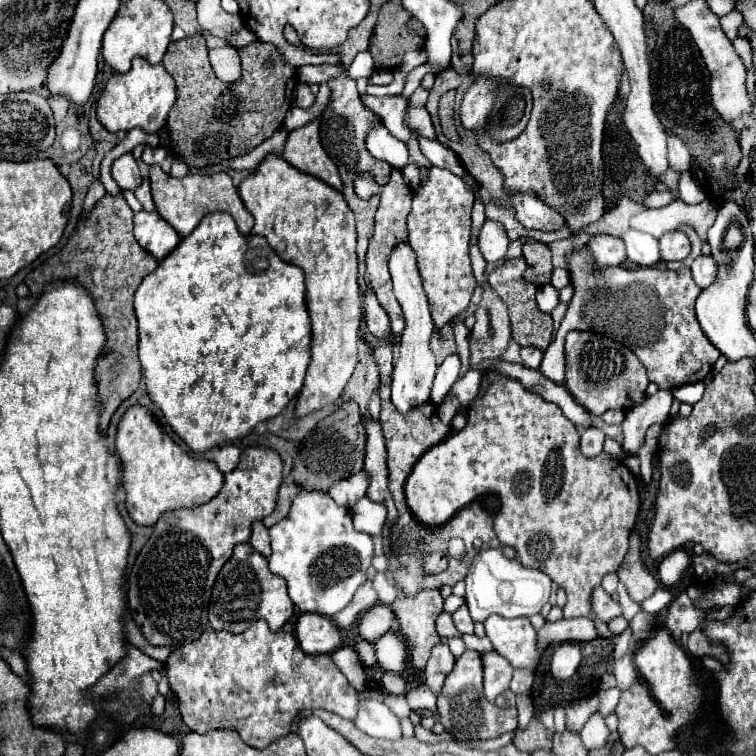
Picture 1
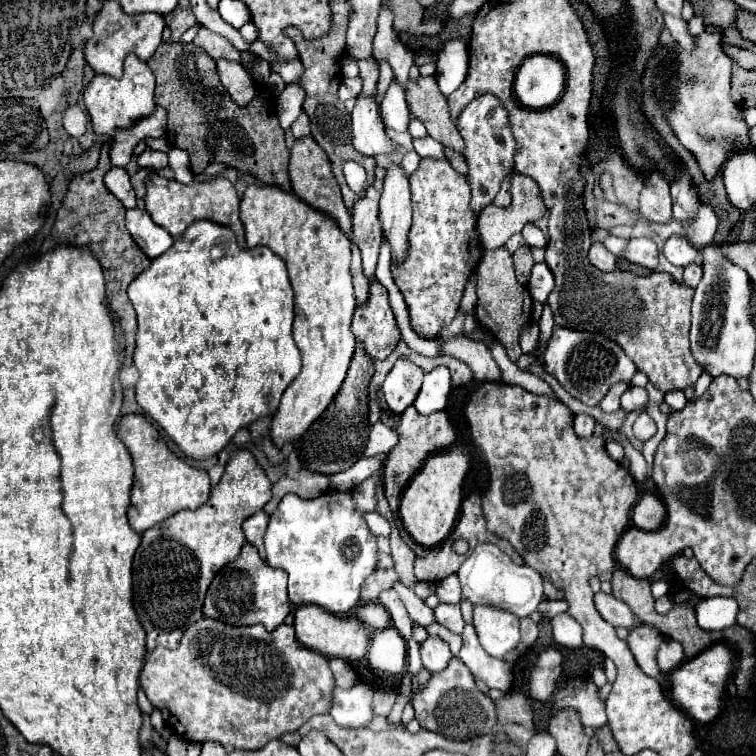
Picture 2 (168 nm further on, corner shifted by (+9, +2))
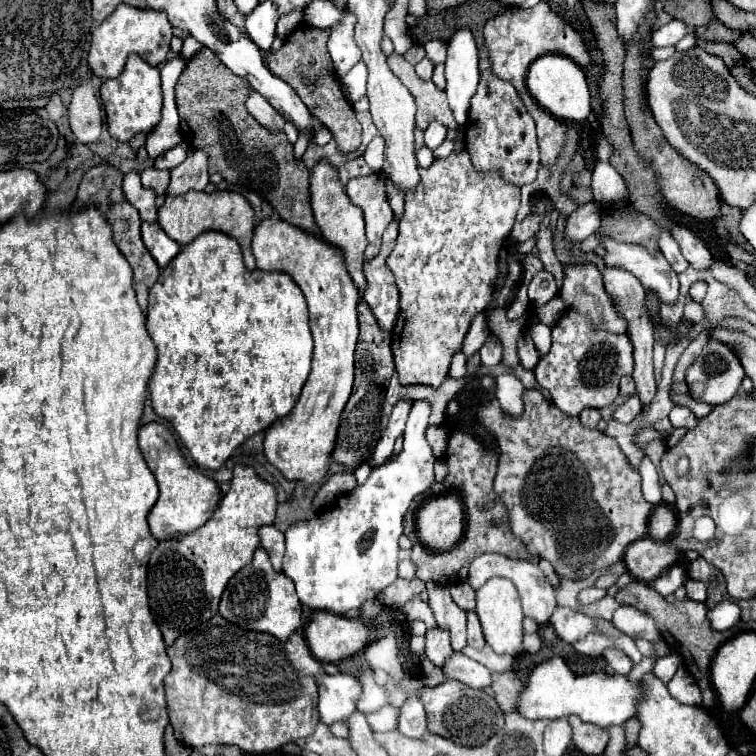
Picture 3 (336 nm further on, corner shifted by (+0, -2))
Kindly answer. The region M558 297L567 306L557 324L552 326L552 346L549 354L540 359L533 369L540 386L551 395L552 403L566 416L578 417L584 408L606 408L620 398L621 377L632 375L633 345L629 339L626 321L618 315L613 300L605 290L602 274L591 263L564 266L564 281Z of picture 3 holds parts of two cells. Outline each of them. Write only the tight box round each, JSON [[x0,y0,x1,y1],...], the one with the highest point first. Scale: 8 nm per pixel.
[[558,264,628,334],[533,309,634,417]]

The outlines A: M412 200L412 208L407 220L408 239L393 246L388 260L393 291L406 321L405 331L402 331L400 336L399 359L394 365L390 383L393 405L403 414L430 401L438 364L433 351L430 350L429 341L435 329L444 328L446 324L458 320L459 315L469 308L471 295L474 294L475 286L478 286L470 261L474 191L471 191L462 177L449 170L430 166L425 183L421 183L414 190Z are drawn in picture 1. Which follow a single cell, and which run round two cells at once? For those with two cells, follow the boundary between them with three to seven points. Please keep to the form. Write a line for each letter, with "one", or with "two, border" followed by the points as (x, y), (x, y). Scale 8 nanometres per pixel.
A: two, border (407, 240), (416, 255), (430, 318), (436, 328)

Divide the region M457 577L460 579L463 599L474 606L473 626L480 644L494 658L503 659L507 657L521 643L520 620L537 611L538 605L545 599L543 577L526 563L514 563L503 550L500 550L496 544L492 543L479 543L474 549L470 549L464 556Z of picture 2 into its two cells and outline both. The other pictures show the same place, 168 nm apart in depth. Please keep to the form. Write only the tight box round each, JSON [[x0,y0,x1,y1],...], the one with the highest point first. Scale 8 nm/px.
[[457,543,545,618],[473,606,521,659]]

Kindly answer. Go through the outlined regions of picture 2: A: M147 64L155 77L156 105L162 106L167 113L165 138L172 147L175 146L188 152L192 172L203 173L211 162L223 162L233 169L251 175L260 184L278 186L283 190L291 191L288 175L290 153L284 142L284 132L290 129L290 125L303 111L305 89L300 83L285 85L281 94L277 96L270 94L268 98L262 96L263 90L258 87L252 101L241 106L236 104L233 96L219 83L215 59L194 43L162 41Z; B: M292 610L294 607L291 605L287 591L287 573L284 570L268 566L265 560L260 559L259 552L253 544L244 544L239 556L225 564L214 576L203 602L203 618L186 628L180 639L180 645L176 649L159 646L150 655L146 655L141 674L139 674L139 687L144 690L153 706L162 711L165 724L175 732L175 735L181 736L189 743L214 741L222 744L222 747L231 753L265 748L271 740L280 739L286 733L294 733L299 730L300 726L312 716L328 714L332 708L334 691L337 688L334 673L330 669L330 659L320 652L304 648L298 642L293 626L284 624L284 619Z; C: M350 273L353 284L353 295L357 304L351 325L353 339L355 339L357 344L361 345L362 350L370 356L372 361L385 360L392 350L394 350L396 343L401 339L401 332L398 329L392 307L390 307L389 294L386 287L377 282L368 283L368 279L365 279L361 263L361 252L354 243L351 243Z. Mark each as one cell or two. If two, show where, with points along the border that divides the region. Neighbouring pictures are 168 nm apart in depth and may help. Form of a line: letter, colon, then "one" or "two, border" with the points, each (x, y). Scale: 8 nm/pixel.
A: two, border (276, 96), (275, 112), (278, 123), (285, 130)
B: two, border (203, 617), (217, 619), (230, 625), (262, 624), (269, 630), (283, 623)
C: two, border (369, 283), (367, 301), (363, 306), (357, 307)

